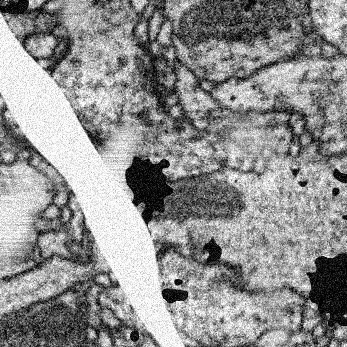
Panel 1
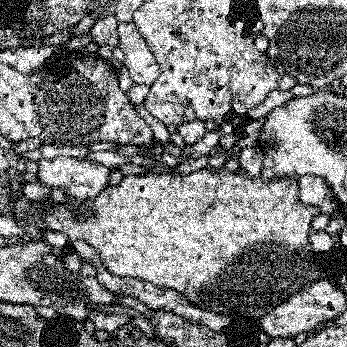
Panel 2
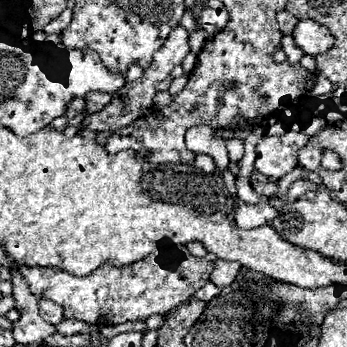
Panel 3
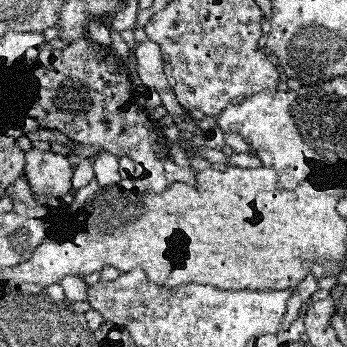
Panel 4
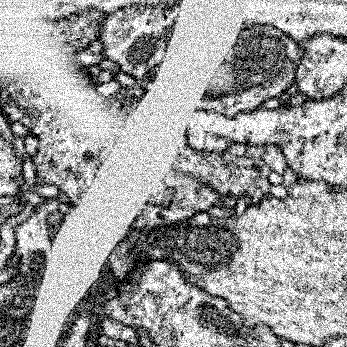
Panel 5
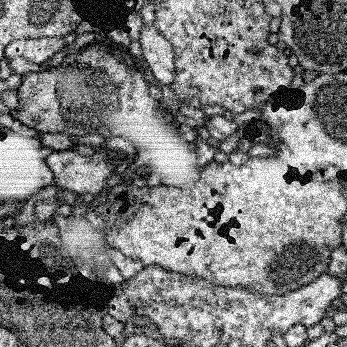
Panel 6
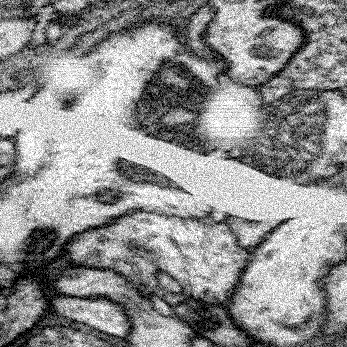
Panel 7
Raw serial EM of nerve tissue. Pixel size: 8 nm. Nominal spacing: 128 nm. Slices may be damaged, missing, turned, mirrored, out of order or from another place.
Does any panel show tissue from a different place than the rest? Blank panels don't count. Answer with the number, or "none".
7

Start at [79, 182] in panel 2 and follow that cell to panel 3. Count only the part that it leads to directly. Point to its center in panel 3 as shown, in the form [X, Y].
[275, 157]

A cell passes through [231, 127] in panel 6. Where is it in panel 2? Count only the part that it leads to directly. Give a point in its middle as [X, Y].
[193, 132]

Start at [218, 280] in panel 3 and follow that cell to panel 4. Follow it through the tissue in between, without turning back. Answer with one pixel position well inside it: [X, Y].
[77, 292]

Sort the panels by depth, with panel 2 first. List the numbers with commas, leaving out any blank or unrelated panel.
2, 6, 4, 3, 1, 5

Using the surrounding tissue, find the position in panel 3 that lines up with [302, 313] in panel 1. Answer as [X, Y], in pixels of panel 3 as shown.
[37, 288]

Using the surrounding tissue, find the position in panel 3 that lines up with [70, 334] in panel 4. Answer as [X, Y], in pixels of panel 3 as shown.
[230, 313]

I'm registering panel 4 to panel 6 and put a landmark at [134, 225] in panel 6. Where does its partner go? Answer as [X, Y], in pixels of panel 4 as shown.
[113, 227]

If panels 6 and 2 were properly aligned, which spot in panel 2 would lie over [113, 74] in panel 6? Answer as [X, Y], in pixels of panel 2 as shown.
[96, 85]

